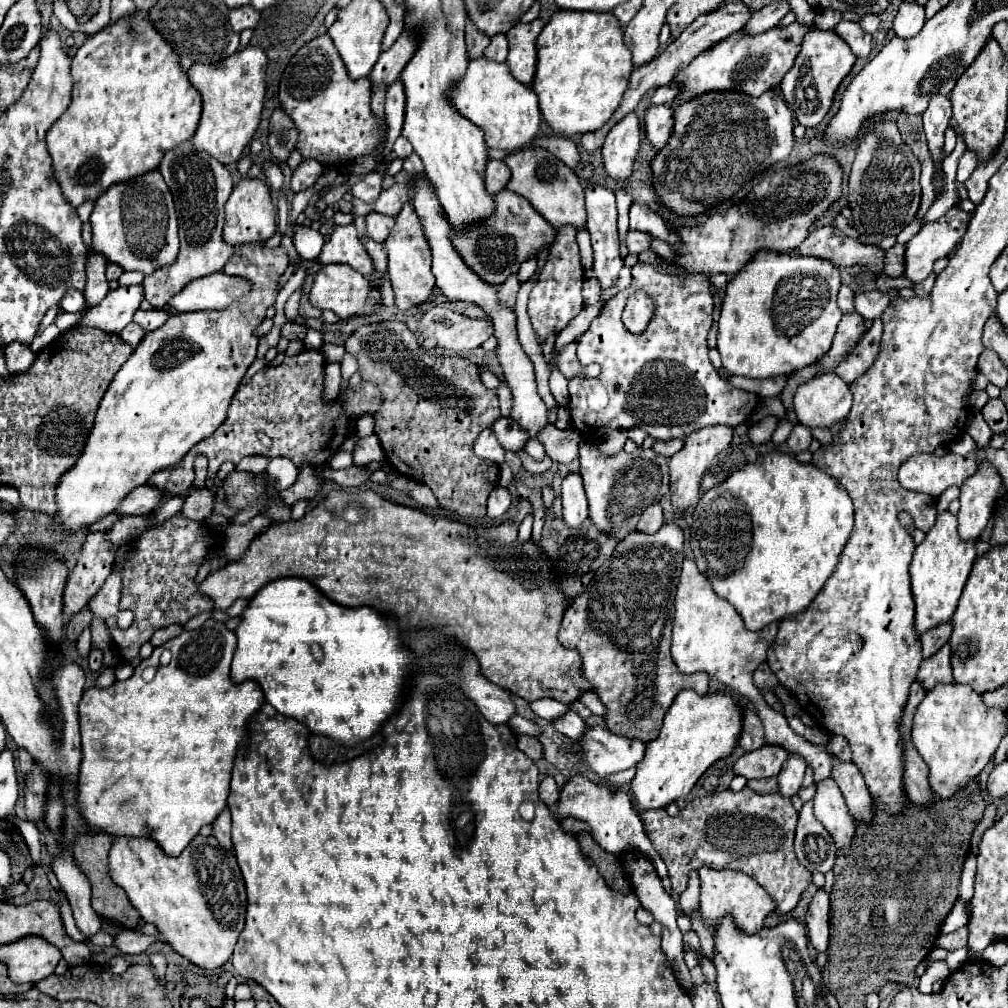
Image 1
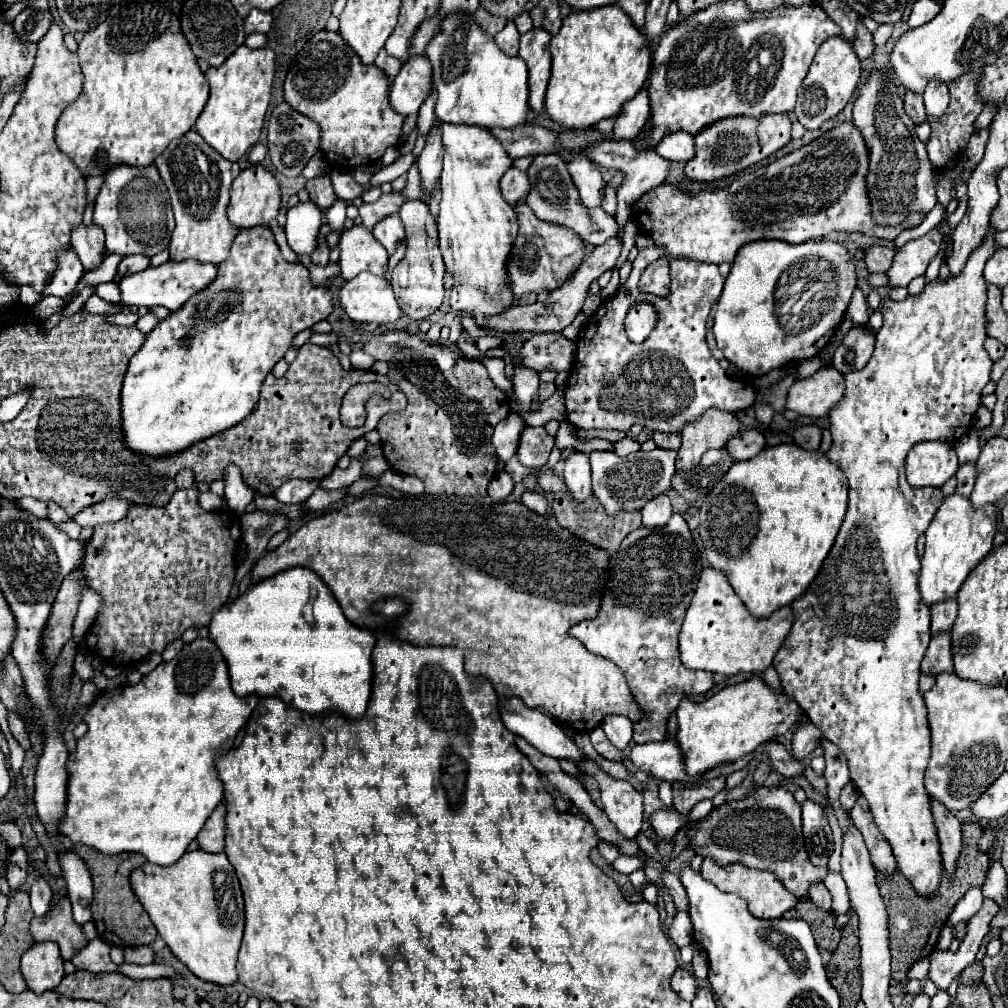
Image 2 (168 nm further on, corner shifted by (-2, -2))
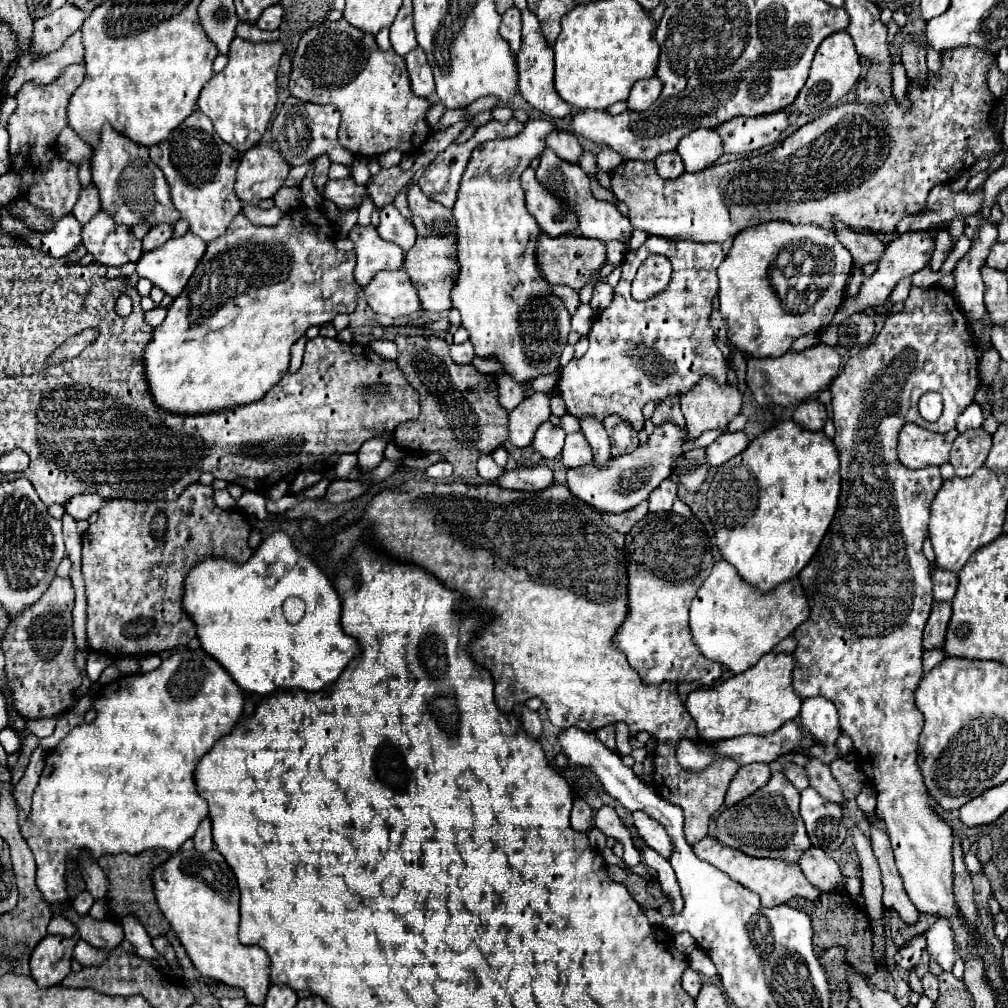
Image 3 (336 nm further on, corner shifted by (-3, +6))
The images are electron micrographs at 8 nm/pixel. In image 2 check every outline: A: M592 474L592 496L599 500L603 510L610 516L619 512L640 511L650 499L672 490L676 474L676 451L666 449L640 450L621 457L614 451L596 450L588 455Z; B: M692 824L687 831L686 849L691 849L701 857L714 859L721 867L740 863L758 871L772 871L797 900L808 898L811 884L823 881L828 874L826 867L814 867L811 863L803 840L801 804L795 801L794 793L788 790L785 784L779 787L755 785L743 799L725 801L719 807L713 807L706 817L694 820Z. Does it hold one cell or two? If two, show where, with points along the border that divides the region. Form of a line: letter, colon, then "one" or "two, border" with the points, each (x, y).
A: one
B: one

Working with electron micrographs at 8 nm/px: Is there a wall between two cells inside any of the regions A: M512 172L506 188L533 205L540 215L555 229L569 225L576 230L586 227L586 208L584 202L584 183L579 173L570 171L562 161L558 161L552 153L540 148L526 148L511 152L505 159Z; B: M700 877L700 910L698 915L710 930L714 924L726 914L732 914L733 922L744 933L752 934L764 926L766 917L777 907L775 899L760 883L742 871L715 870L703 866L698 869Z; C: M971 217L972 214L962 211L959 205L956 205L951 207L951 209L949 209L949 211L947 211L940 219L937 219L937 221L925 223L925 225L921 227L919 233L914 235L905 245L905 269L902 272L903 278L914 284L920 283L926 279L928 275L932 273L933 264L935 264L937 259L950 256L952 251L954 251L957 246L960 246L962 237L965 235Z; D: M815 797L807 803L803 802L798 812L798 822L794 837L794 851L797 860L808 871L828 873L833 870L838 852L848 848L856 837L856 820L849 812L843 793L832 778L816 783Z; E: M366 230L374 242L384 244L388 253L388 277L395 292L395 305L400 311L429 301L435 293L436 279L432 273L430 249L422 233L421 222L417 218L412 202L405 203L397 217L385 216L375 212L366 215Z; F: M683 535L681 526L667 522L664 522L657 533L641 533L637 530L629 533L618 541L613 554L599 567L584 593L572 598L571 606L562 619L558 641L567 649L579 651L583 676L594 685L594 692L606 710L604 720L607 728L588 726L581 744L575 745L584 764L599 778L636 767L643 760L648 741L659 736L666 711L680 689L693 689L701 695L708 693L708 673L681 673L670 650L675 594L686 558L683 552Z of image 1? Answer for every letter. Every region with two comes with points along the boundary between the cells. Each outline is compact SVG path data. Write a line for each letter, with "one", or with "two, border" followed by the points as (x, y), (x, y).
A: one
B: one
C: one
D: two, border (812, 799), (815, 816), (832, 838), (838, 851)
E: two, border (394, 217), (393, 228), (383, 241), (384, 243)
F: two, border (606, 729), (615, 734), (638, 738), (646, 744)

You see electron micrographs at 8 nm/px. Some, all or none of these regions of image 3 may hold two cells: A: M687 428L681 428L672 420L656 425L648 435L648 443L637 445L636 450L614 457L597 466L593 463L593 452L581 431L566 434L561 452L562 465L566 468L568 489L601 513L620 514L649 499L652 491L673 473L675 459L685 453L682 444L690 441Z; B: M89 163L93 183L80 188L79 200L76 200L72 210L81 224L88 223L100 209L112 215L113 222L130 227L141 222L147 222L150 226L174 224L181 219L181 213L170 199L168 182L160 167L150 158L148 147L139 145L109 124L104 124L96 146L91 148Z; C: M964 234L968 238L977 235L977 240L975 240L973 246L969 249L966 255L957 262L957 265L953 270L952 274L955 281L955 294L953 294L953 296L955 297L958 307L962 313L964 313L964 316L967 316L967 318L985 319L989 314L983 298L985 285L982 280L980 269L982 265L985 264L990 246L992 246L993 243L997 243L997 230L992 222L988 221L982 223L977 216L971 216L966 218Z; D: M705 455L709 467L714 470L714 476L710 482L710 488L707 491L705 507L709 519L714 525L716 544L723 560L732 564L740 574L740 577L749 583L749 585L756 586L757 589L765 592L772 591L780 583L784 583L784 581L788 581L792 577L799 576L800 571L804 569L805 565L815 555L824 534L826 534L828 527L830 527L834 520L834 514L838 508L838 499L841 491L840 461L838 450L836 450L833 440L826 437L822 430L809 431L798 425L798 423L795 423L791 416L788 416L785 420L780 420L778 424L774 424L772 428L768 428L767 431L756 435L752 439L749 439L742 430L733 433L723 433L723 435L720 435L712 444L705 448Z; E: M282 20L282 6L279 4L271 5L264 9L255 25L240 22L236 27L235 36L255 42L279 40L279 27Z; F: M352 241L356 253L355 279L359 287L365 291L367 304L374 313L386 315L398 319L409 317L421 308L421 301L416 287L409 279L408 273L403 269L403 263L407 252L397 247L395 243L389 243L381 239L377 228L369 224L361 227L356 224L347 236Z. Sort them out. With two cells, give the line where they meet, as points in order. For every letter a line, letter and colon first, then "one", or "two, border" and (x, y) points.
A: two, border (592, 462), (579, 466), (566, 469)
B: two, border (93, 181), (98, 192), (101, 208)
C: one
D: two, border (751, 439), (742, 451), (713, 469)
E: two, border (255, 25), (264, 30), (278, 30)
F: two, border (402, 268), (397, 270), (380, 270), (364, 289)

